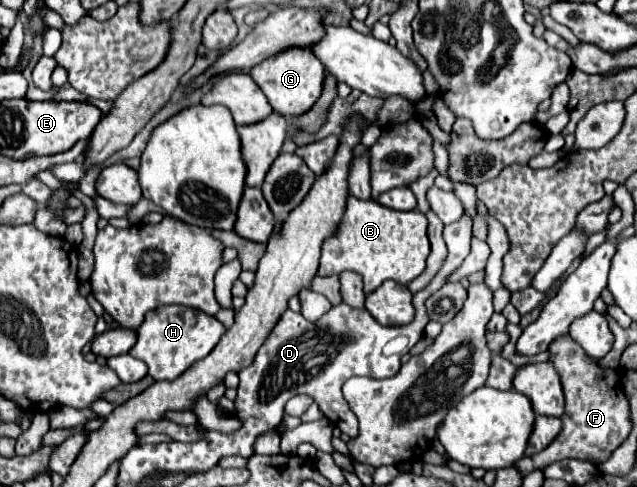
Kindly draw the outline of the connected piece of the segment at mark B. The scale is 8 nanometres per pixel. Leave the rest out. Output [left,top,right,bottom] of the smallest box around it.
[318,196,430,294]

